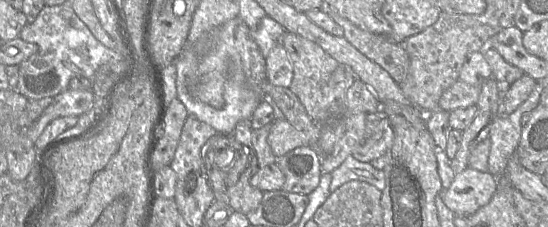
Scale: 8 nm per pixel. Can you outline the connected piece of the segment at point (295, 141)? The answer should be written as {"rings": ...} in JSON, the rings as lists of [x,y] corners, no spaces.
{"rings":[[[277,119],[271,123],[268,143],[277,158],[297,147],[309,146],[309,140],[305,133],[297,130],[285,119]]]}

